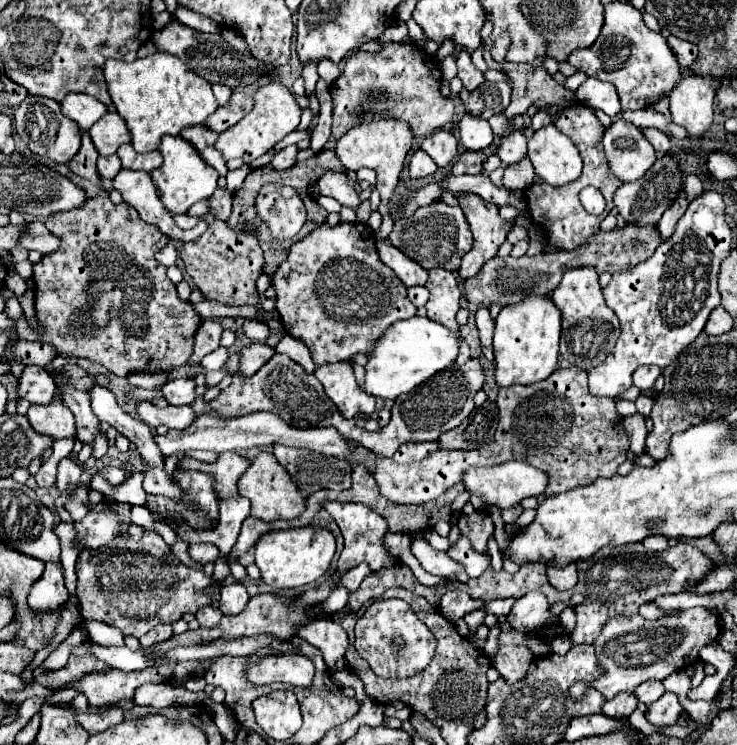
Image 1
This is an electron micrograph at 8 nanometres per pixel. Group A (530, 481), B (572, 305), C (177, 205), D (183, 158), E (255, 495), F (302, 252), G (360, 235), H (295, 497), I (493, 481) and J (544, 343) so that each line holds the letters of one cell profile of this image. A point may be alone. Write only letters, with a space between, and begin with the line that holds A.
A I
B
C D
E H
F G
J

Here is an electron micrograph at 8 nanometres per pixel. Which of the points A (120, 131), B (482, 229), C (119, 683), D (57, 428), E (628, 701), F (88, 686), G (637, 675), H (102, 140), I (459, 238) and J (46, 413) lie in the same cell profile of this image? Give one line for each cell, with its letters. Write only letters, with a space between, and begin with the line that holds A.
A H
B
C F
D J
E
G
I

